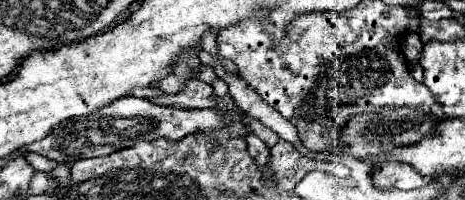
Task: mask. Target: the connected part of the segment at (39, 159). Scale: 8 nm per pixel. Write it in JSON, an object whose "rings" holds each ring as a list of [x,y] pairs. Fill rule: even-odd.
{"rings":[[[28,153],[25,157],[27,162],[37,171],[47,172],[57,167],[57,165],[67,165],[67,163],[57,163],[43,157],[37,153]]]}

